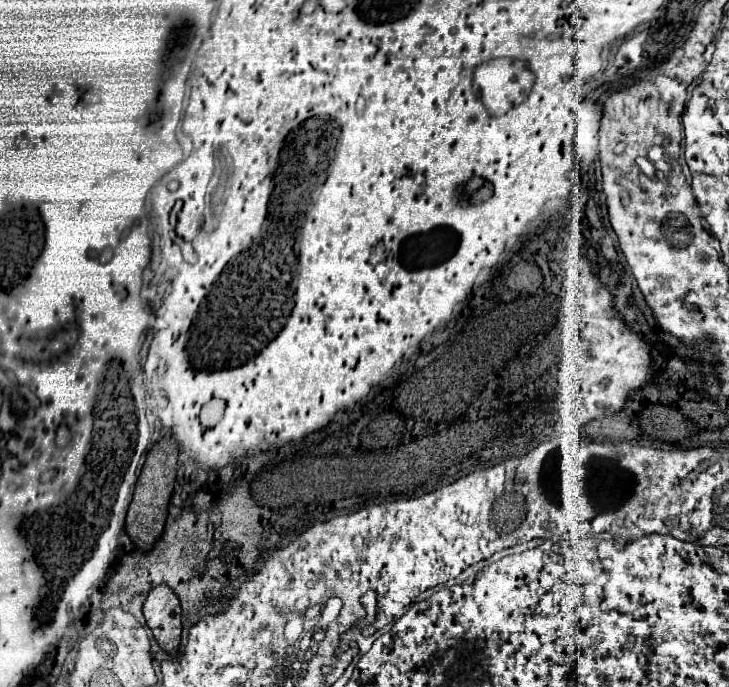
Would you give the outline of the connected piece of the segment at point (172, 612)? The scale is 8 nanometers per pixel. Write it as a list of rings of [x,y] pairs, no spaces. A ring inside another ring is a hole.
[[[167,584],[151,588],[143,604],[143,616],[153,630],[157,644],[165,652],[177,654],[181,640],[181,608],[175,592]]]

